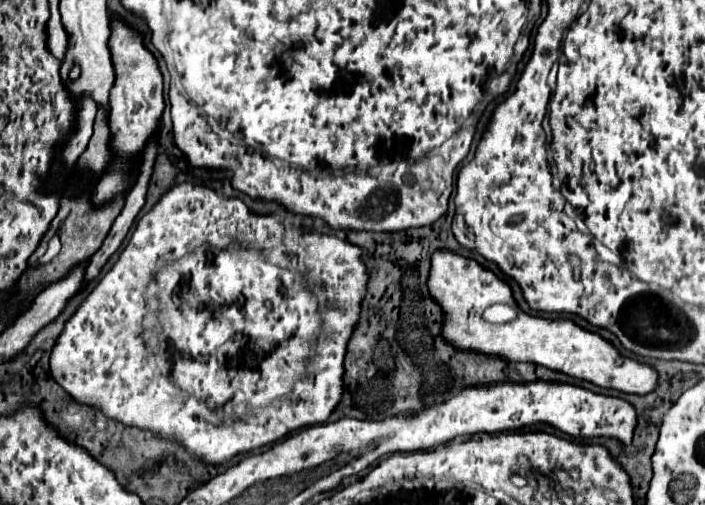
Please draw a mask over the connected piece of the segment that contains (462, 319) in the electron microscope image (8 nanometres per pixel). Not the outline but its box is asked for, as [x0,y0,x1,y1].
[427,250,657,394]

